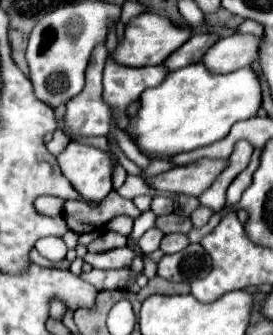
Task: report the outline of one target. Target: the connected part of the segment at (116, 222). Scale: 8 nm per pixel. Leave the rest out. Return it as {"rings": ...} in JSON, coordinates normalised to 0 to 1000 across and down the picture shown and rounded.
{"rings":[[[436,639],[436,645],[407,651],[407,663],[392,669],[399,693],[429,693],[429,699],[451,699],[451,704],[473,704],[480,681],[487,681],[487,651],[458,645],[458,639]]]}

